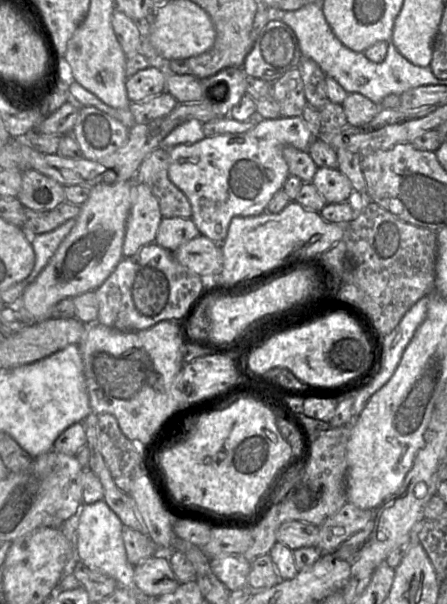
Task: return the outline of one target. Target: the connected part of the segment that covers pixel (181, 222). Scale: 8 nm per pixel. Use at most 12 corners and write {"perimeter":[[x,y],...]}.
{"perimeter":[[163,218],[155,242],[170,251],[198,236],[191,218]]}

